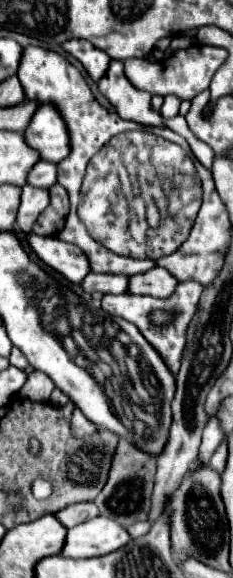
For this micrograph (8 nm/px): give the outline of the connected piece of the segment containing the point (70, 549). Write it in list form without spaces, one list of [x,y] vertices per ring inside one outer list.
[[[109,517],[89,519],[67,531],[69,537],[65,541],[65,549],[61,555],[65,557],[99,557],[113,553],[129,543],[129,533],[125,527],[117,525]]]

